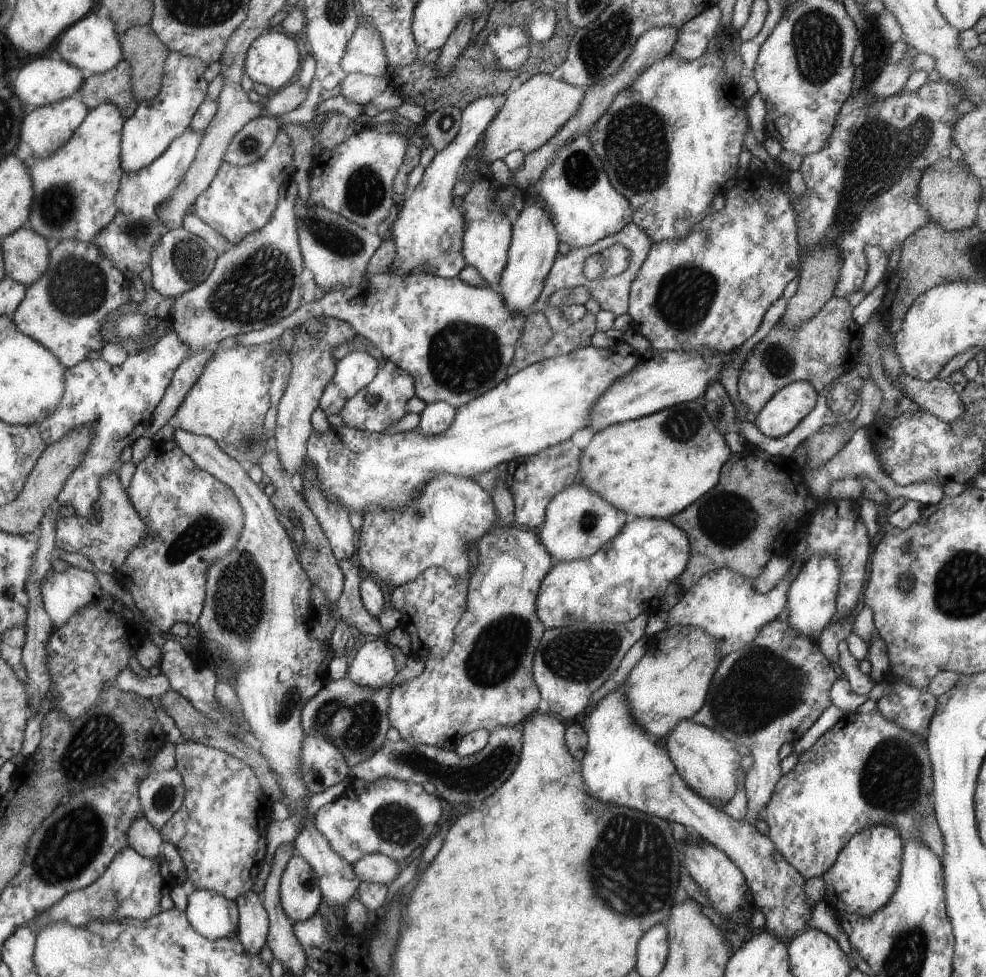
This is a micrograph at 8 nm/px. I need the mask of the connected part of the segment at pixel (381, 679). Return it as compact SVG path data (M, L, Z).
M382 637L372 641L368 638L366 643L356 653L352 664L347 668L348 679L371 689L381 689L386 685L392 684L396 672L393 645L388 642L387 638Z

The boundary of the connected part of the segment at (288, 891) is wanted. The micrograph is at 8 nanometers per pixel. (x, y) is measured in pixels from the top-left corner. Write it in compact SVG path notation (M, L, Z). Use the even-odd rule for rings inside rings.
M294 854L281 878L281 905L295 923L308 920L318 913L322 890L313 866L302 856Z

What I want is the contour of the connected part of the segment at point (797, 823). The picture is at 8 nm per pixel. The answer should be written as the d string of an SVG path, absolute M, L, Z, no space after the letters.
M878 709L869 713L848 713L842 717L830 730L827 730L820 738L802 754L799 754L798 763L788 772L783 774L782 778L776 783L774 794L766 808L761 813L763 819L770 828L768 837L781 851L784 858L794 867L796 867L807 879L815 876L823 876L829 872L832 866L837 862L837 858L841 854L841 850L846 843L856 833L862 833L871 826L886 825L894 827L900 832L904 843L908 841L919 841L933 850L937 855L943 857L945 853L944 835L940 831L940 827L935 817L935 806L933 805L933 765L929 754L928 740L916 731L908 730L906 727L899 725L896 721L886 718Z

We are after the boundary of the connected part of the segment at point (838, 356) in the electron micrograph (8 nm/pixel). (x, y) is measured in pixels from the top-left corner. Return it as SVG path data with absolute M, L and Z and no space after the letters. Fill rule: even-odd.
M832 297L816 317L800 329L774 326L743 362L737 380L740 400L754 414L765 408L777 392L792 381L811 382L818 392L845 372L856 368L860 360L861 330L854 319L853 307L845 298Z

